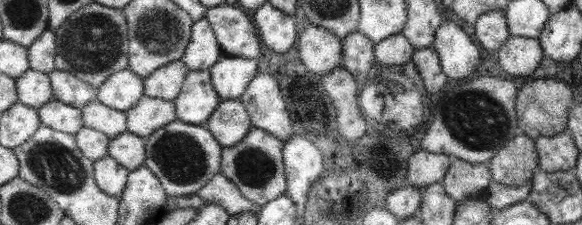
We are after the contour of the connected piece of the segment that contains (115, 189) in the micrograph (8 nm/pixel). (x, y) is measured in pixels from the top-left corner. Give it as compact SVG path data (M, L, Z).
M110 155L95 161L95 179L99 187L110 196L121 197L131 172Z

